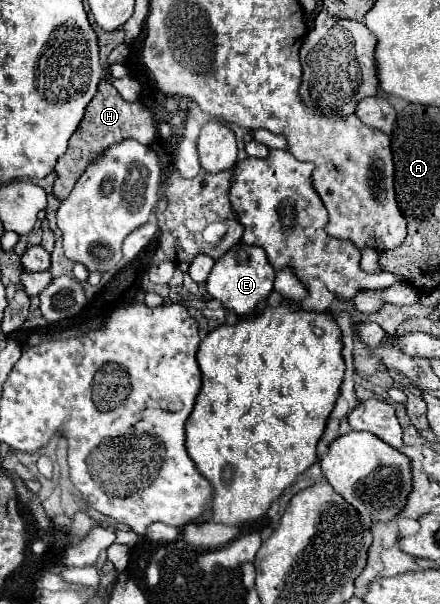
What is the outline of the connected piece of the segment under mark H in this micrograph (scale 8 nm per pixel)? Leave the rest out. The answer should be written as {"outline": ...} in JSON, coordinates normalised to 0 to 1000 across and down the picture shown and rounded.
{"outline":[[[230,136],[216,162],[202,169],[189,202],[184,209],[170,215],[166,222],[166,235],[157,242],[157,248],[130,265],[125,272],[125,305],[120,305],[120,321],[143,331],[152,328],[152,321],[161,318],[161,311],[170,308],[175,295],[193,285],[193,275],[239,245],[252,242],[266,232],[284,232],[284,228],[302,228],[316,232],[320,238],[339,238],[352,228],[352,205],[348,205],[348,192],[343,185],[320,172],[320,169],[289,169],[270,159],[270,152],[243,139]]]}

